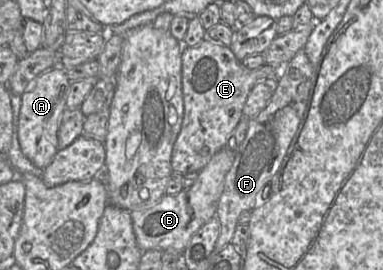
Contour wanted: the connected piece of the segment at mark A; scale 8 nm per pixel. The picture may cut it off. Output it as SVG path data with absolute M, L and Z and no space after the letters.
M57 65L39 75L21 95L17 135L23 154L39 169L45 169L58 149L58 130L71 81Z

